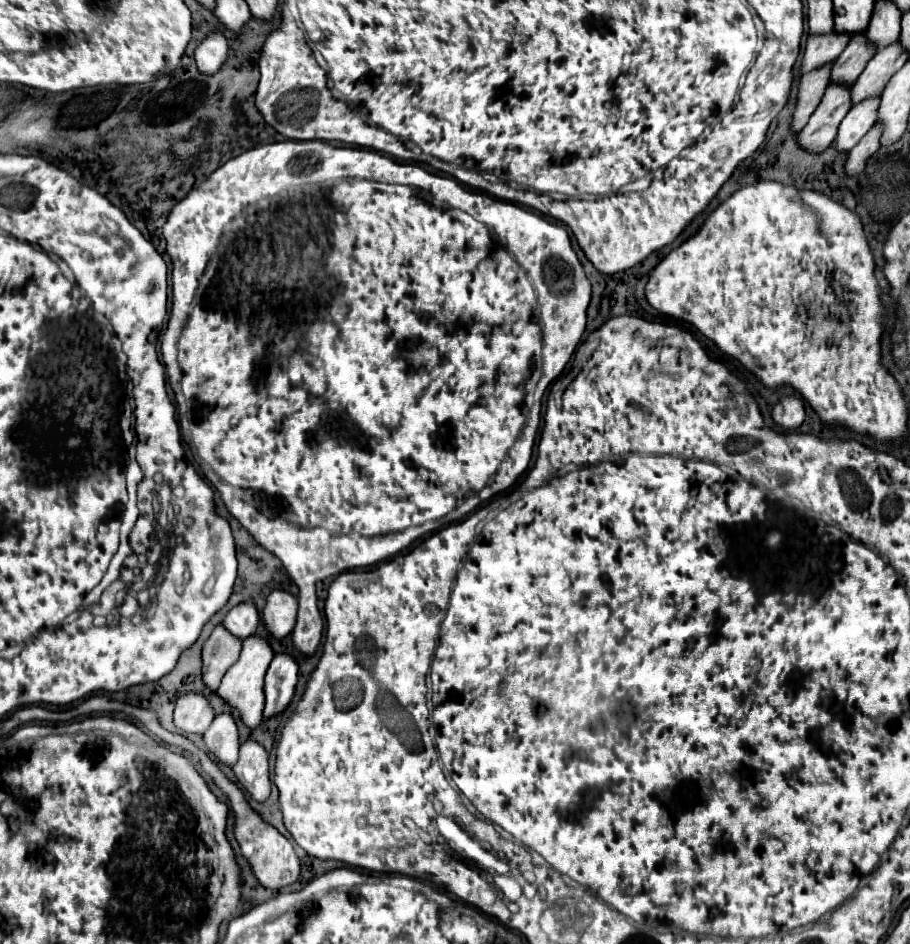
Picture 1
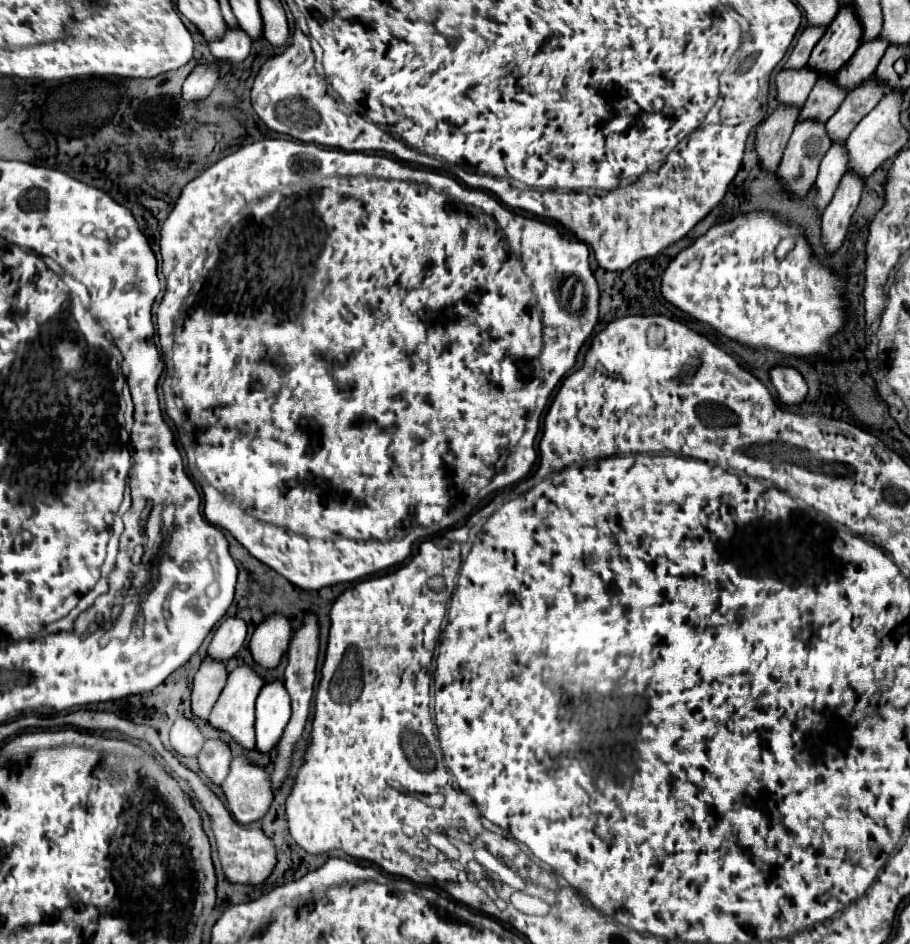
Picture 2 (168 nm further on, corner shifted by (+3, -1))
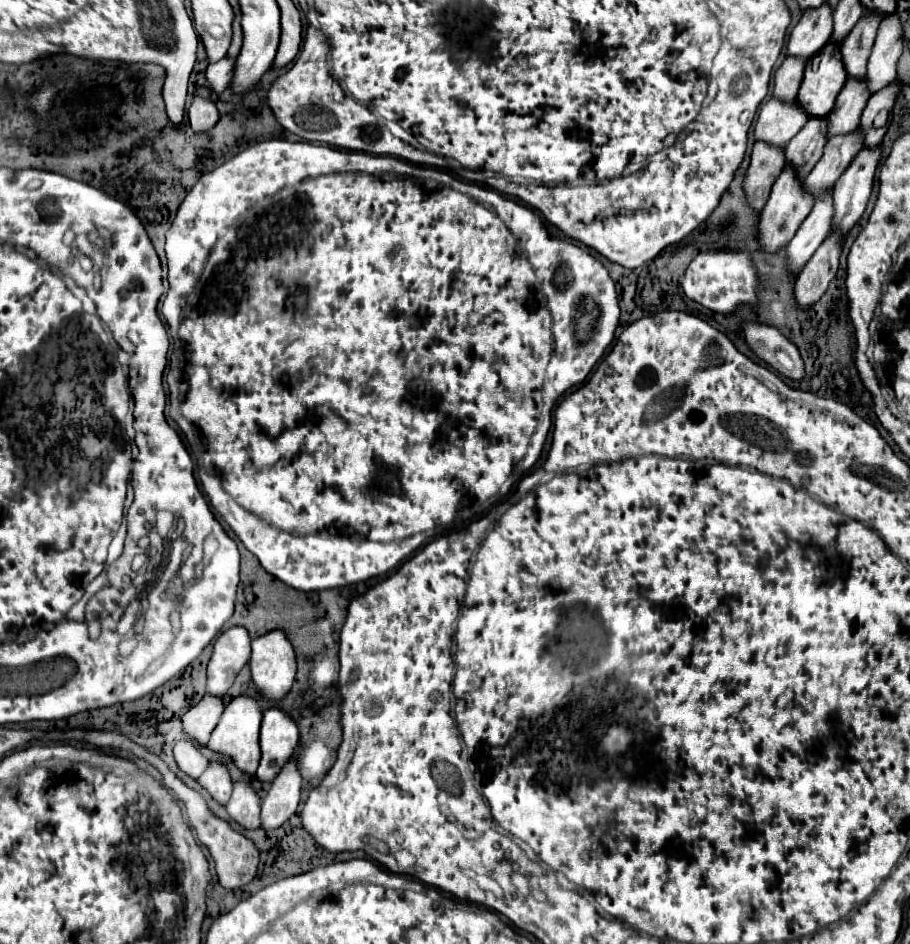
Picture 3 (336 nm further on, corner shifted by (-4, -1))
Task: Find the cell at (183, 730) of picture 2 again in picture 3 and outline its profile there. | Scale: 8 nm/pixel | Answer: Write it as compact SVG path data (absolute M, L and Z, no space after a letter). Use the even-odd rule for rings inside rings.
M186 739L186 741L180 741L176 747L174 747L174 757L176 757L176 763L178 763L178 769L192 777L192 779L198 779L204 771L206 771L206 765L208 765L208 759L198 751L198 747Z

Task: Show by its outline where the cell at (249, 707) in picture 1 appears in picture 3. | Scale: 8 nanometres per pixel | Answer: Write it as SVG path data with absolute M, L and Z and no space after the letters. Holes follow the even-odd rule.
M240 695L234 701L230 701L230 705L224 709L222 719L218 723L218 727L214 729L210 741L208 741L208 749L222 755L222 757L230 757L234 761L234 765L248 777L252 777L256 773L258 761L260 761L260 745L258 745L258 735L260 735L260 721L262 721L262 711L256 703L256 699Z

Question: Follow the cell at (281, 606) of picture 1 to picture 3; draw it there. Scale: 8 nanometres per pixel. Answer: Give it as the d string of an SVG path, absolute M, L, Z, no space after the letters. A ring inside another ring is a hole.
M270 631L252 641L252 657L248 661L252 671L252 683L258 687L258 693L270 701L280 701L288 695L294 675L296 675L296 659L294 649L282 631Z

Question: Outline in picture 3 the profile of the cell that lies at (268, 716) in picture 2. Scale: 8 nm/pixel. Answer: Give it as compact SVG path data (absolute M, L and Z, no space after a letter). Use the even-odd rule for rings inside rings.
M272 707L264 711L262 729L260 729L260 747L262 759L256 771L256 779L262 783L272 783L274 777L282 771L282 767L294 755L298 745L298 729L292 717L280 707Z

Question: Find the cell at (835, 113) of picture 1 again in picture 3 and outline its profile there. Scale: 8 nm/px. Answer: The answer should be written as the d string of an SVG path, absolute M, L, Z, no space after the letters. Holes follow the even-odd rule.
M790 167L784 169L780 173L780 177L776 179L776 183L772 187L772 193L770 193L770 199L760 213L760 221L758 221L760 249L768 251L768 253L776 253L778 249L784 249L790 243L790 239L794 237L800 223L808 217L812 205L814 205L814 199L808 193L804 193L800 179L792 173Z

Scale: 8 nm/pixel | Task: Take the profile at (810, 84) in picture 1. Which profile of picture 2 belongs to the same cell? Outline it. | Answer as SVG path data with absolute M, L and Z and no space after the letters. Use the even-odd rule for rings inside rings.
M779 105L775 113L771 113L757 127L757 153L765 169L775 171L779 167L781 155L793 133L797 117L799 117L799 109Z

